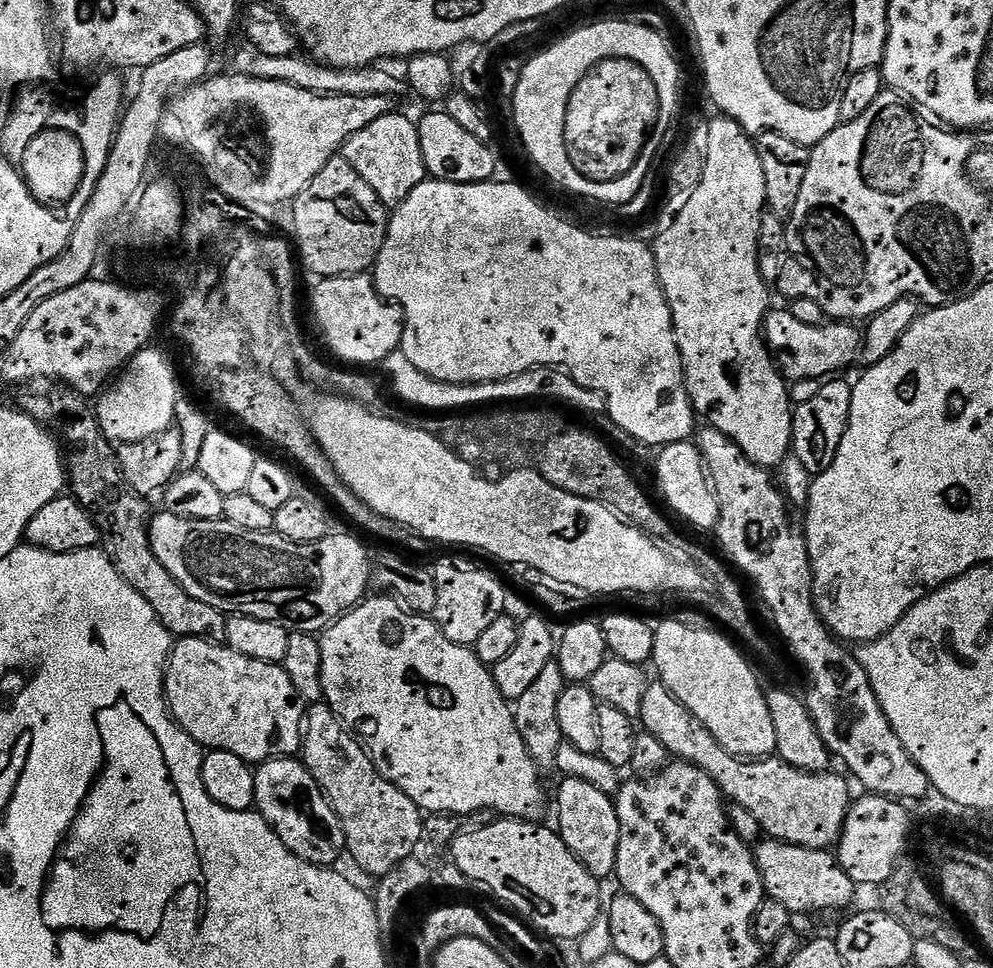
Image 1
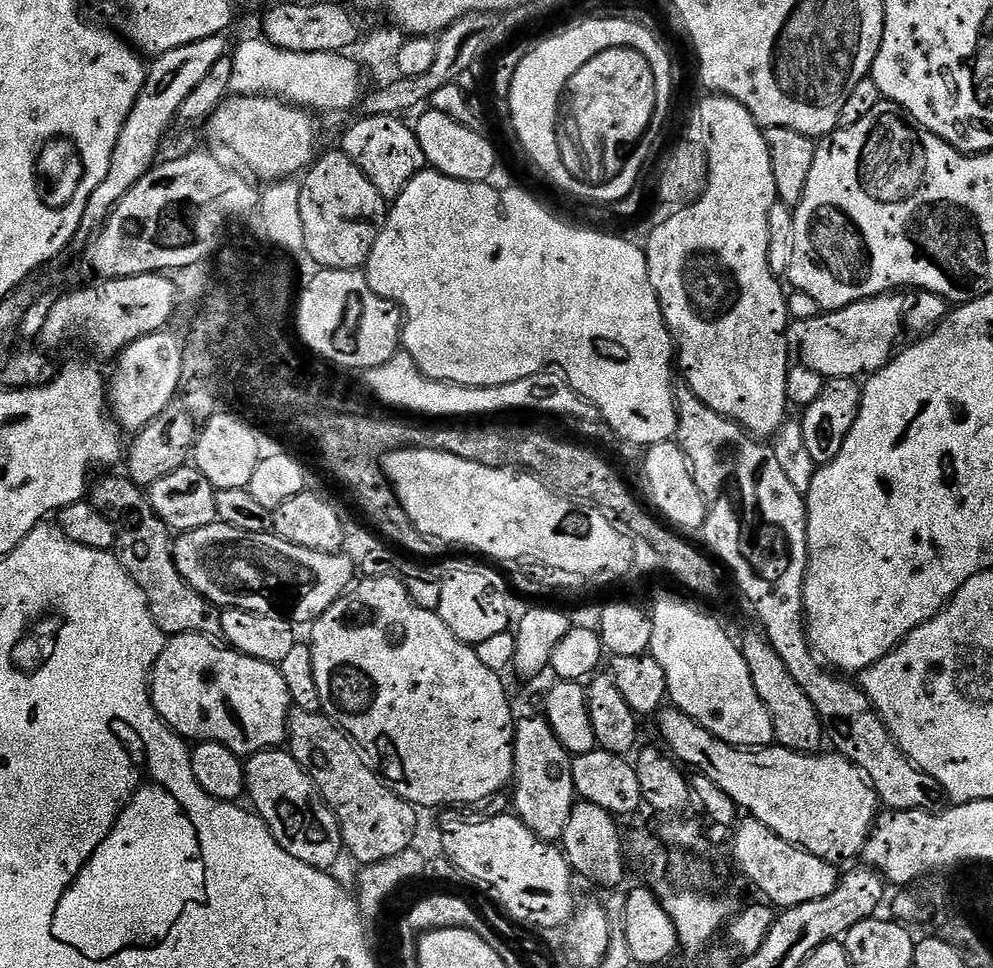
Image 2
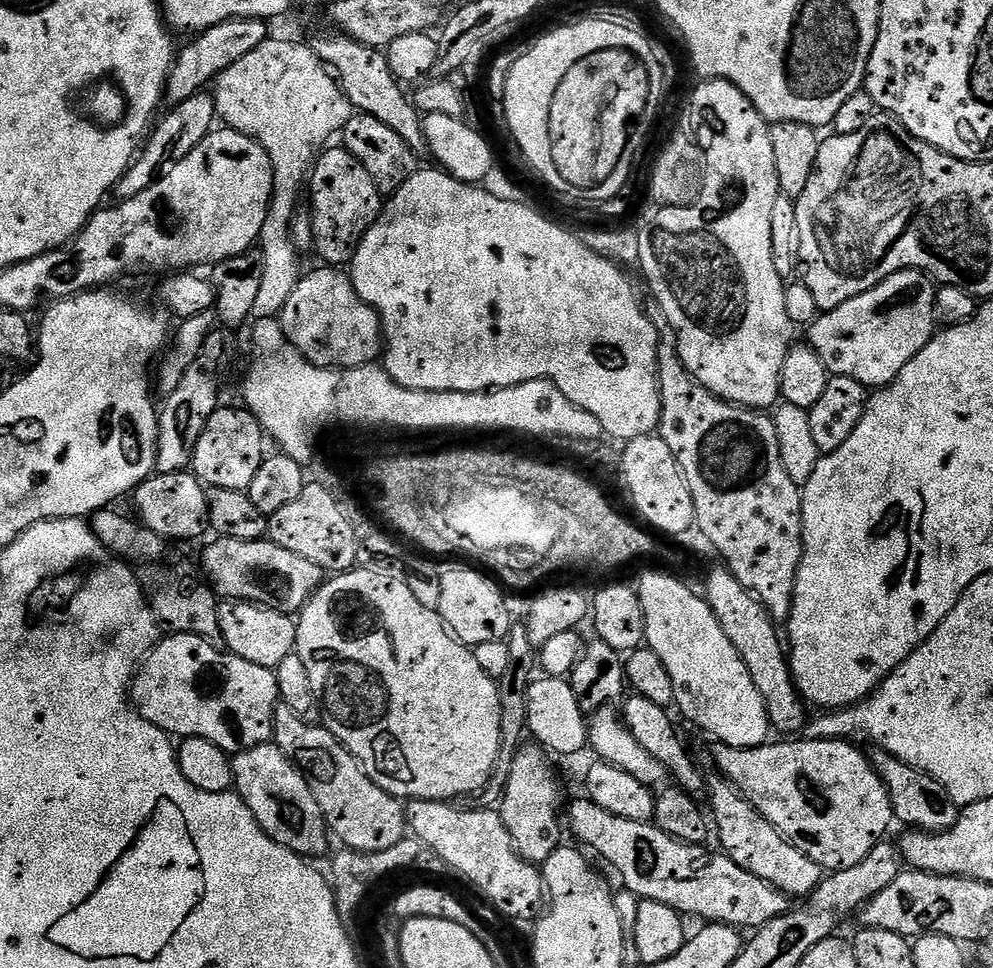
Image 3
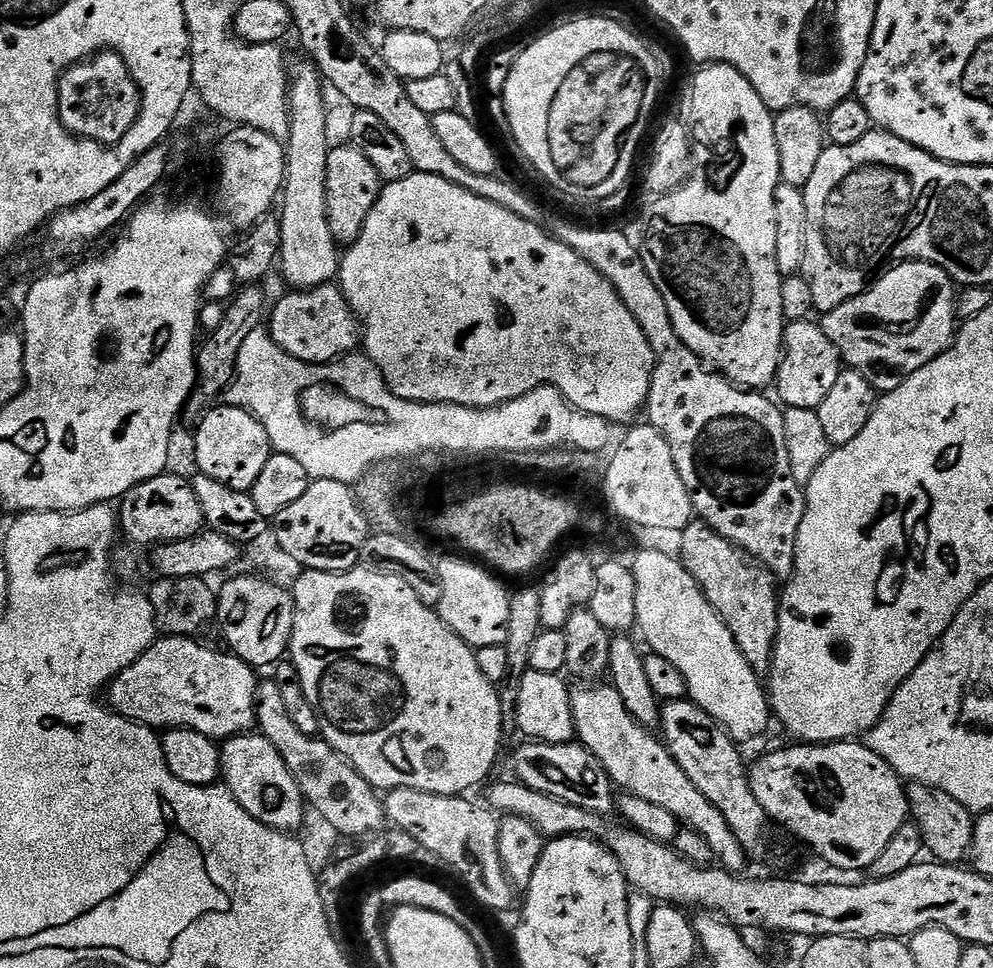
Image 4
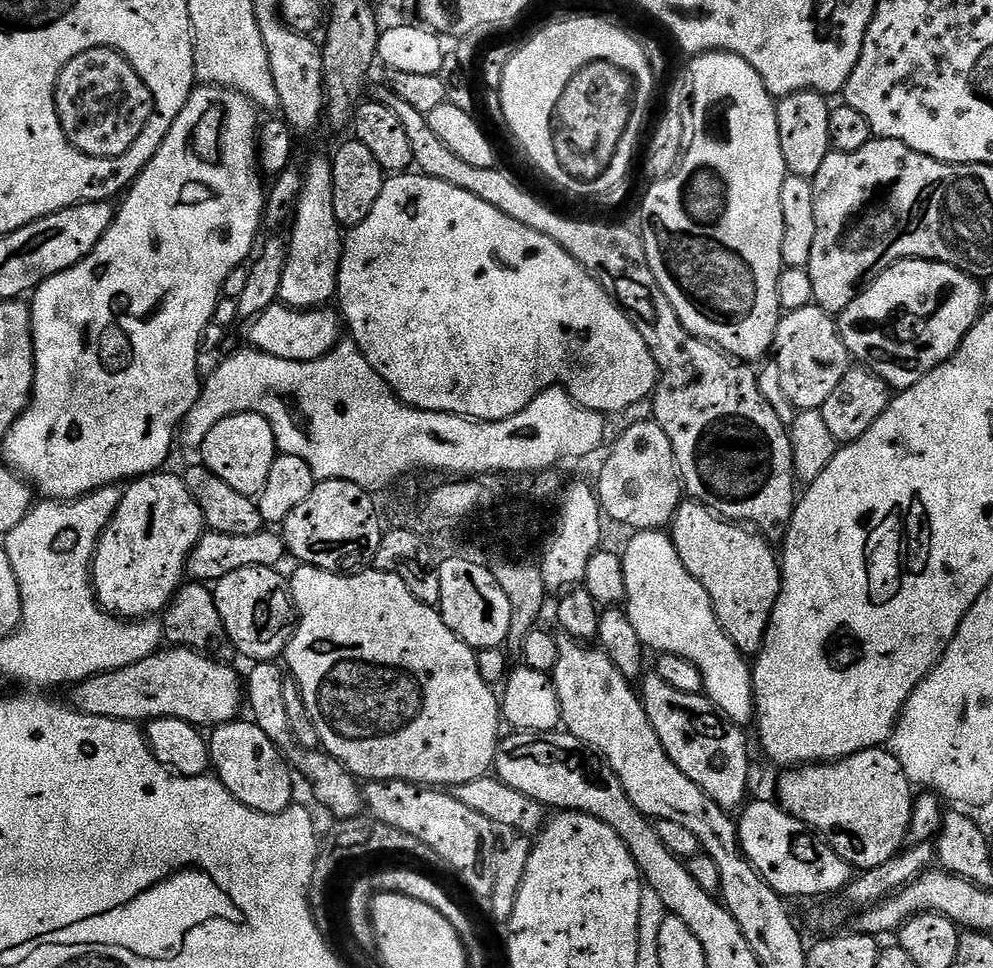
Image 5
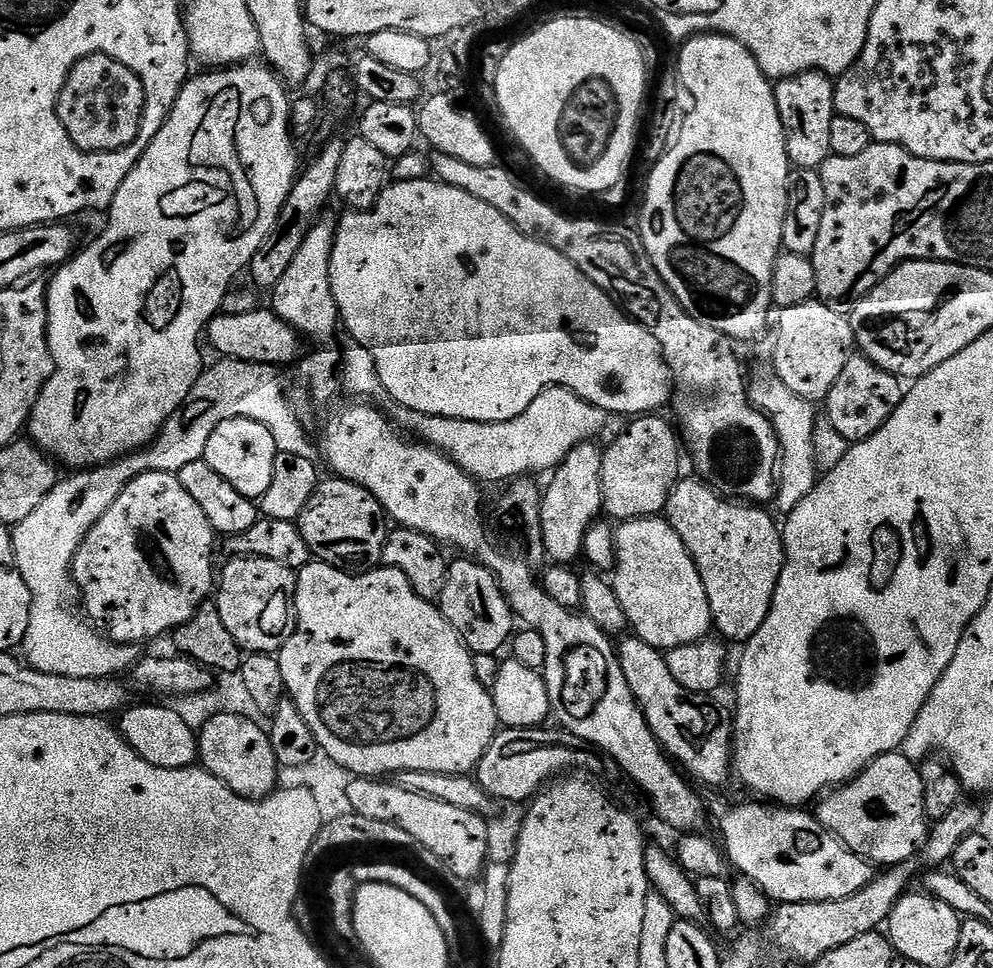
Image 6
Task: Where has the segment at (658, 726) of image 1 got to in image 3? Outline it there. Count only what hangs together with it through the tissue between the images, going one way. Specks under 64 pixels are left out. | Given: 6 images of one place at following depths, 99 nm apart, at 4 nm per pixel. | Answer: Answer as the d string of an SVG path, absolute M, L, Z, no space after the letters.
M788 738L785 744L765 742L759 748L735 748L716 742L711 745L712 760L720 771L717 773L733 784L791 844L798 846L806 858L814 858L821 870L858 866L889 835L888 827L894 824L888 787L872 767L871 759L852 745L855 743L844 738L800 739L804 738Z

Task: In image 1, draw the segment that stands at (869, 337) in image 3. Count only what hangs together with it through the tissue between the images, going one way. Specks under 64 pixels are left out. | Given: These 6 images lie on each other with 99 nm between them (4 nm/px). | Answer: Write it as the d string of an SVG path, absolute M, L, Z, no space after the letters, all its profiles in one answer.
M791 310L784 312L769 311L764 321L764 334L768 347L774 350L774 359L784 379L789 382L798 380L819 380L840 374L851 360L860 354L862 332L852 322L825 322L821 325L806 326L798 322Z

